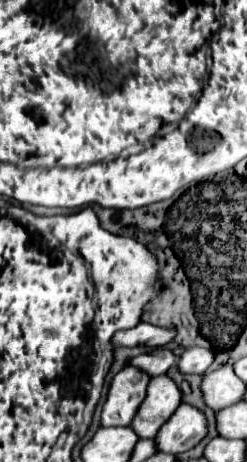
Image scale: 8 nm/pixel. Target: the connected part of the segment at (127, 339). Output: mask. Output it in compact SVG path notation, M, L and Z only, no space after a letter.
M138 324L130 330L120 330L112 336L114 346L148 346L148 348L160 348L168 344L176 336L174 330L158 328L152 324Z

